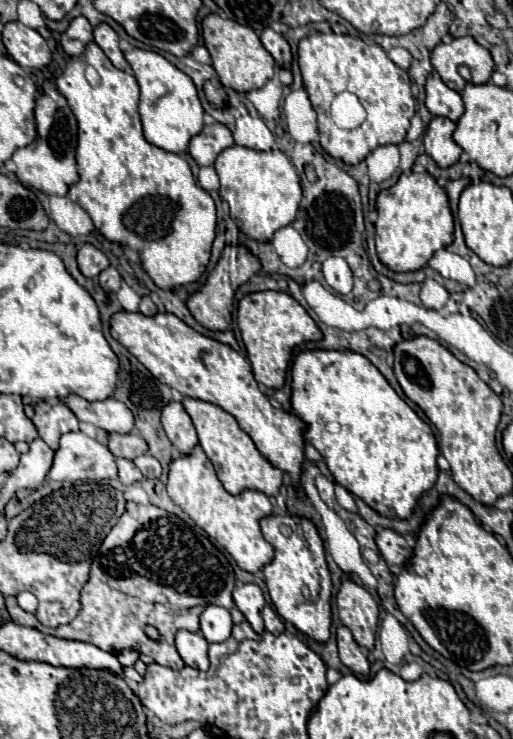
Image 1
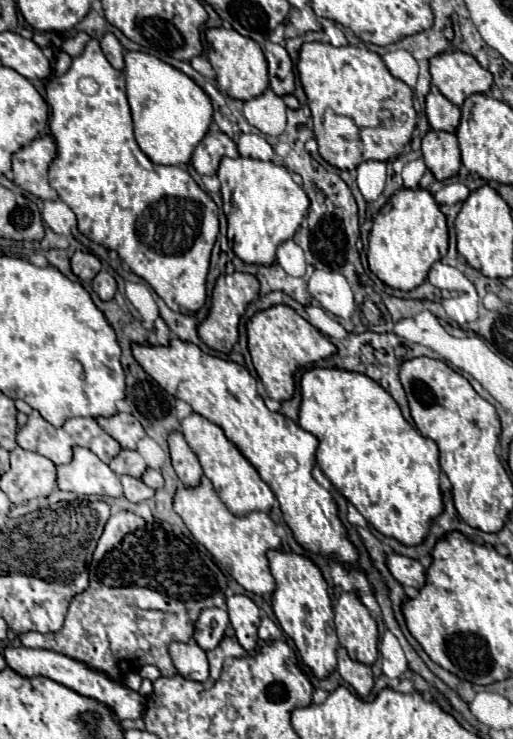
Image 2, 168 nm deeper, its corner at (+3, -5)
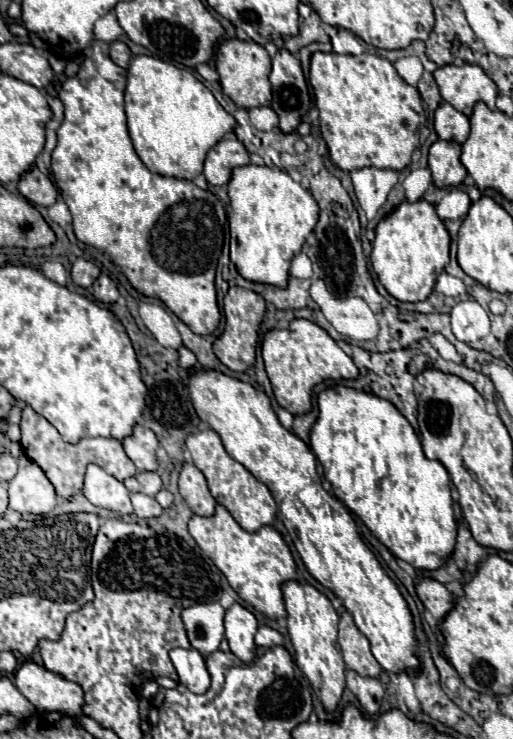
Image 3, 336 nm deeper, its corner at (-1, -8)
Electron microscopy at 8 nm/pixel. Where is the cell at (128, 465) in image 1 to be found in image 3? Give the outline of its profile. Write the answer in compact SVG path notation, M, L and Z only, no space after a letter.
M132 492L130 494L132 504L134 504L134 512L138 518L154 518L162 514L160 504L156 504L156 500L152 496L144 496L140 492Z

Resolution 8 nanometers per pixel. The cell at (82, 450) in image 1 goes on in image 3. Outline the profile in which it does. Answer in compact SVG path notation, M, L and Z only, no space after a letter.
M88 464L86 468L82 494L94 506L108 508L120 514L132 514L132 502L126 486L96 464Z

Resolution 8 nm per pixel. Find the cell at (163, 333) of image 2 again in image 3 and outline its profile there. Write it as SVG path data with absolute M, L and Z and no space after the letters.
M180 346L180 348L178 348L178 362L180 362L180 366L182 366L184 370L188 370L190 366L196 366L196 364L198 364L194 352L190 352L186 346Z

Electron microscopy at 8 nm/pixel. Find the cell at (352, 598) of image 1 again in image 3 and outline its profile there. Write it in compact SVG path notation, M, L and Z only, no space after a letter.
M344 612L338 624L338 642L344 656L344 662L350 670L358 672L360 676L378 676L382 672L378 660L370 652L370 642L366 636L356 628L352 614Z

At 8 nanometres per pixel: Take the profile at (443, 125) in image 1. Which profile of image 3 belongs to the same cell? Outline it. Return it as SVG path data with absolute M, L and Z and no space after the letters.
M436 140L428 152L428 168L438 188L458 186L466 176L466 168L460 162L460 144Z

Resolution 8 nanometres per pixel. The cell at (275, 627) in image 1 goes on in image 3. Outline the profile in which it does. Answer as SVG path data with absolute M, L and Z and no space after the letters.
M260 626L258 628L258 634L256 634L256 644L258 646L264 646L264 648L270 648L270 646L278 646L282 644L284 638L278 630L270 628L270 626Z

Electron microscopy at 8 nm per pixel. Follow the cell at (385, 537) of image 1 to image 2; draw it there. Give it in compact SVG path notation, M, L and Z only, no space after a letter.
M388 555L388 569L390 573L406 587L414 587L414 589L422 589L424 583L426 583L426 571L424 567L414 561L414 559L408 559L408 557L402 557L402 555Z

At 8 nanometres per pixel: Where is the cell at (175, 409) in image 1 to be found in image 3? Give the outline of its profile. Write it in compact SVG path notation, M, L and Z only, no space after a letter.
M184 462L184 468L178 478L178 486L180 486L182 498L188 502L188 506L192 508L194 514L200 514L200 516L214 514L216 500L212 498L208 486L206 486L204 474L192 462Z

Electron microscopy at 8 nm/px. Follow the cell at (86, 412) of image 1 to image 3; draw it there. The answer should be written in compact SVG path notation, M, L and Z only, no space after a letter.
M136 426L132 436L126 436L122 440L124 452L130 456L130 460L136 464L138 470L156 470L156 446L158 440L154 432L146 426Z

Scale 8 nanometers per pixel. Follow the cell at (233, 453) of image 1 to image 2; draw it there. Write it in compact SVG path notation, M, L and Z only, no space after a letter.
M192 413L190 417L182 419L182 427L180 427L186 443L190 445L190 449L196 453L204 475L212 481L216 493L220 495L222 503L230 509L232 515L236 517L244 517L252 511L270 511L270 507L274 505L276 497L270 491L270 487L260 479L258 471L244 459L244 455L226 439L224 431L210 423L208 419L204 419L198 413Z

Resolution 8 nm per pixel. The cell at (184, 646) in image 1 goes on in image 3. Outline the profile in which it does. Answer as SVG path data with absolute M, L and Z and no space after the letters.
M174 648L170 652L172 664L178 672L180 684L184 684L194 694L204 694L210 688L210 674L206 670L204 658L194 648Z

